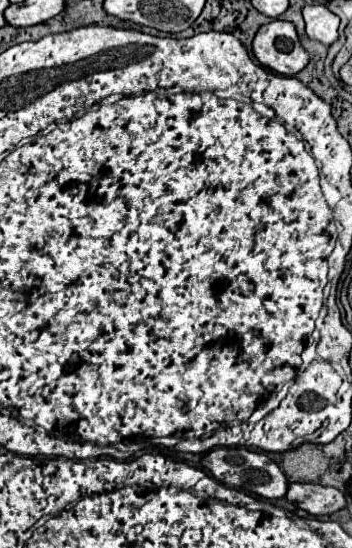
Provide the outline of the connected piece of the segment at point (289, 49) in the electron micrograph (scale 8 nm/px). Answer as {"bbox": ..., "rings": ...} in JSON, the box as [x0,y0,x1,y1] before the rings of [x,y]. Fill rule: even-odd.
{"bbox":[252,19,310,77],"rings":[[[280,19],[260,27],[252,47],[254,47],[256,59],[264,67],[280,75],[292,77],[300,73],[310,61],[308,51],[298,41],[294,25]]]}

